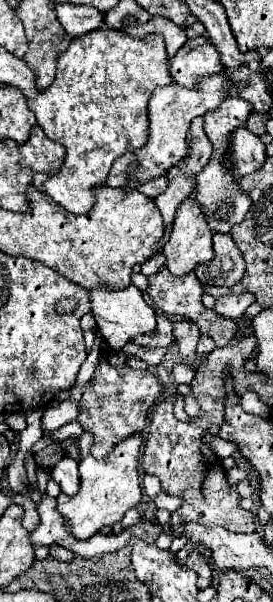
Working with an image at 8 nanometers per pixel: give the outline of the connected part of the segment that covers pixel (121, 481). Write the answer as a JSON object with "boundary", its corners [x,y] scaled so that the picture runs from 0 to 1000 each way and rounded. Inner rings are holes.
{"boundary":[[[495,719],[443,736],[421,739],[421,746],[377,759],[348,762],[341,756],[319,756],[289,769],[297,786],[297,812],[289,822],[216,822],[209,826],[209,849],[238,859],[245,875],[282,889],[289,895],[319,895],[333,885],[355,885],[377,872],[421,872],[451,862],[458,849],[502,842],[516,832],[516,802],[509,802],[509,746],[516,746],[516,719]]]}

